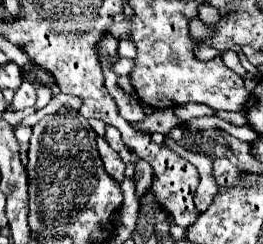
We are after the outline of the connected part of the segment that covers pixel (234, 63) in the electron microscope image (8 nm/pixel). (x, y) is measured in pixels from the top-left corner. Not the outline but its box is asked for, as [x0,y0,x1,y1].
[220,49,246,75]

